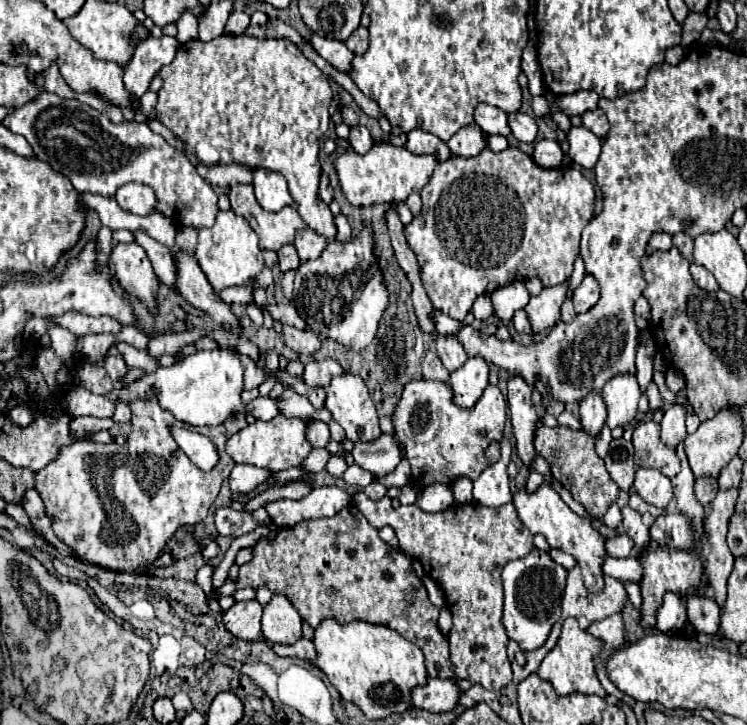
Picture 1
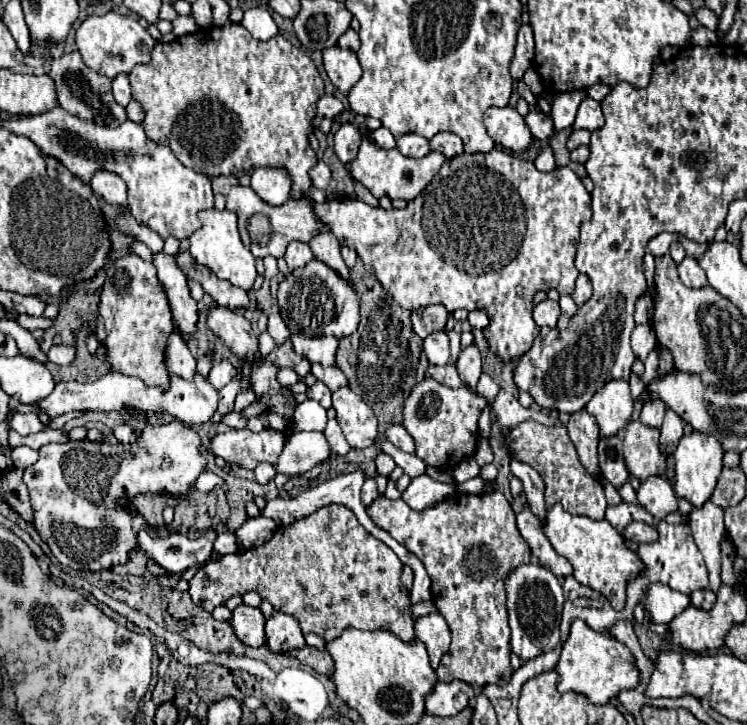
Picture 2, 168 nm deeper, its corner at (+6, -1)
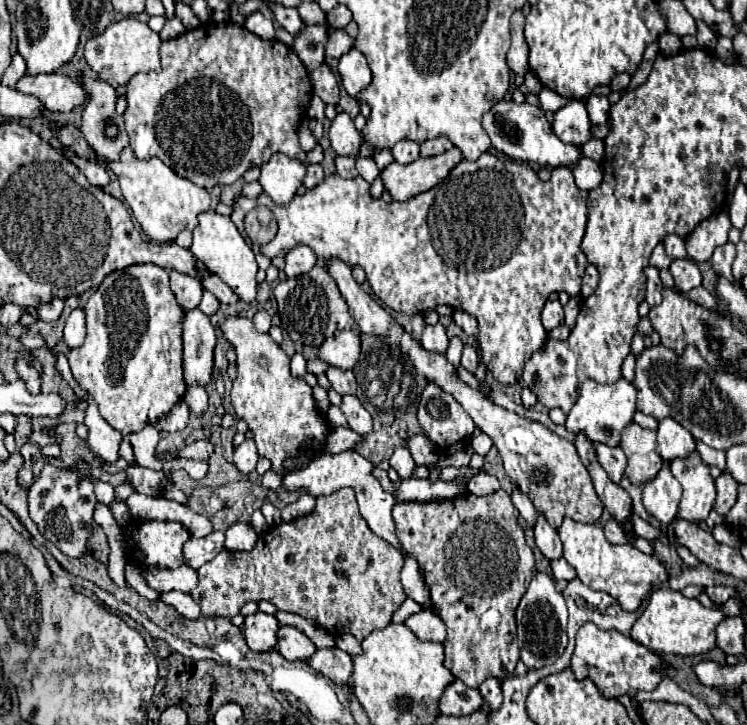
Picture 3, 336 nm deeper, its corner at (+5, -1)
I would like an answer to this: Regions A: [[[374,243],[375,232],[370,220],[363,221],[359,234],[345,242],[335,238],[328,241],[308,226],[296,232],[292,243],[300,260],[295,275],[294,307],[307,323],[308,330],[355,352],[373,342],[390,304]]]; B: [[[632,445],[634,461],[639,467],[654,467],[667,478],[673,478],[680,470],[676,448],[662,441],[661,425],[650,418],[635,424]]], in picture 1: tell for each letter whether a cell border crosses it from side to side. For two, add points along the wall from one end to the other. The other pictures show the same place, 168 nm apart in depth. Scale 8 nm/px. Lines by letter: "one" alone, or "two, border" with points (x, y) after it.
A: two, border (328, 241), (315, 258), (308, 258), (300, 262)
B: one

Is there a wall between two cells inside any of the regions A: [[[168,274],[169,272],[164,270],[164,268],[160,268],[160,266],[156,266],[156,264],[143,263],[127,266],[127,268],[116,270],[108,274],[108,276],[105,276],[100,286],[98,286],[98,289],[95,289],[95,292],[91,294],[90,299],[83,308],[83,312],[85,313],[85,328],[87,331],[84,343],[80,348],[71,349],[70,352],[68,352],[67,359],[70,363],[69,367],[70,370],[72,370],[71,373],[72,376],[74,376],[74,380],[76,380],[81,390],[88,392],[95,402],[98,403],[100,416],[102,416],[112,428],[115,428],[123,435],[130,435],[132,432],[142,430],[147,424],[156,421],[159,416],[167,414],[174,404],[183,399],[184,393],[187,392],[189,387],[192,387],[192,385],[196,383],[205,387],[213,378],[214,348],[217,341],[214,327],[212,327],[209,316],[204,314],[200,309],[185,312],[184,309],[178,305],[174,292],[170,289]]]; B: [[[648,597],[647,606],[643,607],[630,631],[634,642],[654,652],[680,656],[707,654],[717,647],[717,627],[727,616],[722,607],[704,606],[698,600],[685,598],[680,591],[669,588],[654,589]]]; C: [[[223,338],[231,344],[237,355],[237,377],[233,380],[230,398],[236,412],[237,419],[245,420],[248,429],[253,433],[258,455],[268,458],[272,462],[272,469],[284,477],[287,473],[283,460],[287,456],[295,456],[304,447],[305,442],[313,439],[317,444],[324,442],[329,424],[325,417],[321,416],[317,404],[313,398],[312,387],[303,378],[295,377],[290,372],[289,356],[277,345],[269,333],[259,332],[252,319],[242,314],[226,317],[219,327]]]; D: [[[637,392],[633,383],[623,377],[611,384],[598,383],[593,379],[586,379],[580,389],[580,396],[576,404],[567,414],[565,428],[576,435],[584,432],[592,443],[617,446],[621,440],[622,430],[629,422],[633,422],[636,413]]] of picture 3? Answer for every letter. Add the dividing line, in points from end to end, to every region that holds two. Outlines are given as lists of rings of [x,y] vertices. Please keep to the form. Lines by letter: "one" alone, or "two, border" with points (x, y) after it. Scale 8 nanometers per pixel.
A: two, border (185, 312), (182, 320), (181, 340), (182, 377), (187, 388)
B: one
C: one
D: one

